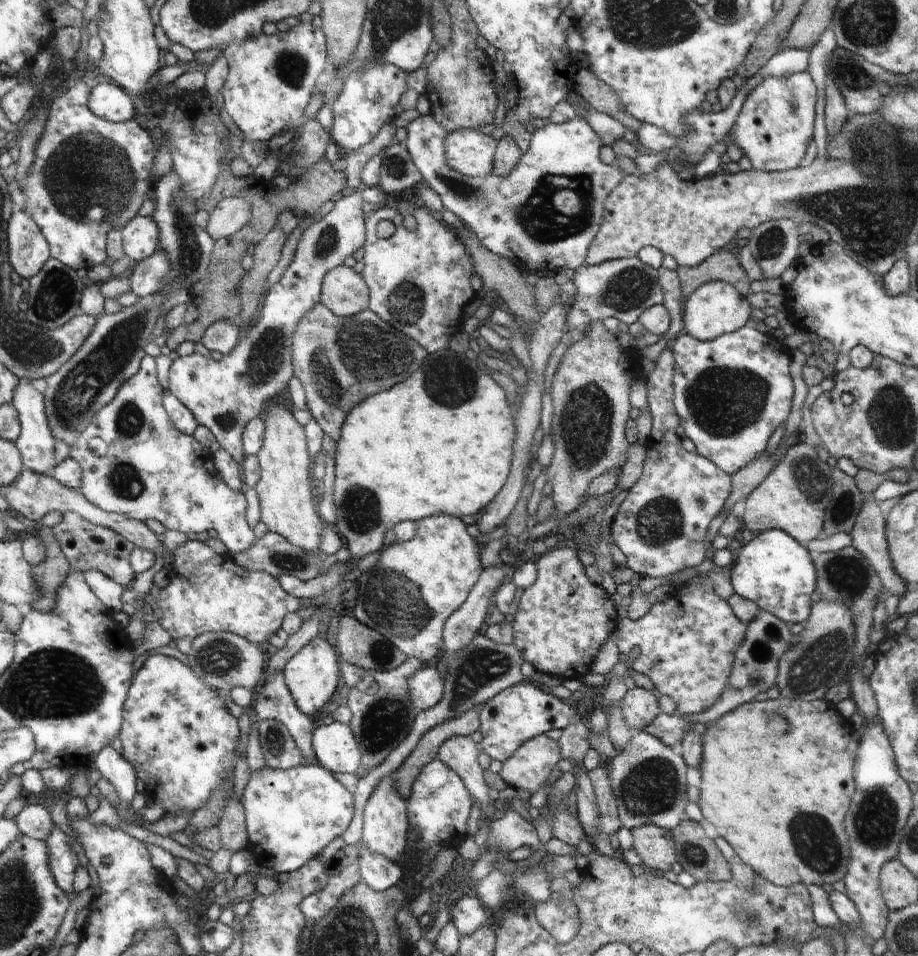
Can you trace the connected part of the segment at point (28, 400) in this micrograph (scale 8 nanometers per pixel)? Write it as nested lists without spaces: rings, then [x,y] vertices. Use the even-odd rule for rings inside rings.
[[[24,377],[20,378],[20,384],[14,392],[14,404],[20,411],[23,424],[22,438],[17,442],[23,452],[23,466],[34,472],[50,474],[52,468],[55,469],[59,464],[57,438],[50,426],[46,396],[34,386],[34,379]]]

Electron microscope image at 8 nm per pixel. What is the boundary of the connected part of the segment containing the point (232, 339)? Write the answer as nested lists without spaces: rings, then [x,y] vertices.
[[[222,320],[211,324],[201,338],[201,342],[209,350],[218,350],[223,355],[232,354],[232,350],[240,342],[242,329],[236,321]]]

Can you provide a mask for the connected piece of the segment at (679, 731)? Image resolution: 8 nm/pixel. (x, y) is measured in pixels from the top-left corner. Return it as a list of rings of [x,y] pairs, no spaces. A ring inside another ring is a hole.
[[[658,712],[656,718],[652,720],[652,724],[648,724],[646,728],[641,730],[646,732],[646,734],[659,737],[669,747],[680,749],[682,734],[686,734],[686,730],[693,725],[691,721],[684,720],[684,718],[676,716],[676,714],[668,715]]]

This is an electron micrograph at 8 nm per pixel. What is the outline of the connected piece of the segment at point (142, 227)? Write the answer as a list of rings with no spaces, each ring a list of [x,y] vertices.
[[[138,216],[124,230],[125,249],[133,264],[152,258],[161,247],[161,230],[154,216]]]

